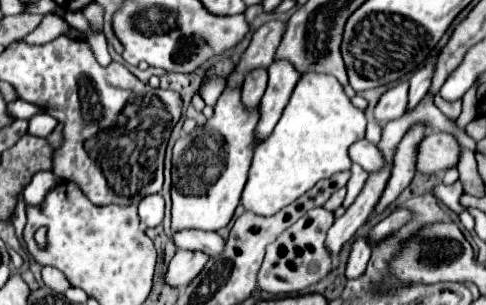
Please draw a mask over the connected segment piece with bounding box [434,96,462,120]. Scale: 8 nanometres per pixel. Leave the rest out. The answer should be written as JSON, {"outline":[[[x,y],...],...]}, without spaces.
{"outline":[[[436,96],[436,98],[434,98],[434,104],[440,108],[440,112],[442,112],[444,116],[451,120],[457,119],[462,110],[462,103],[457,104],[455,102],[446,102],[446,100],[442,100],[440,96]]]}

